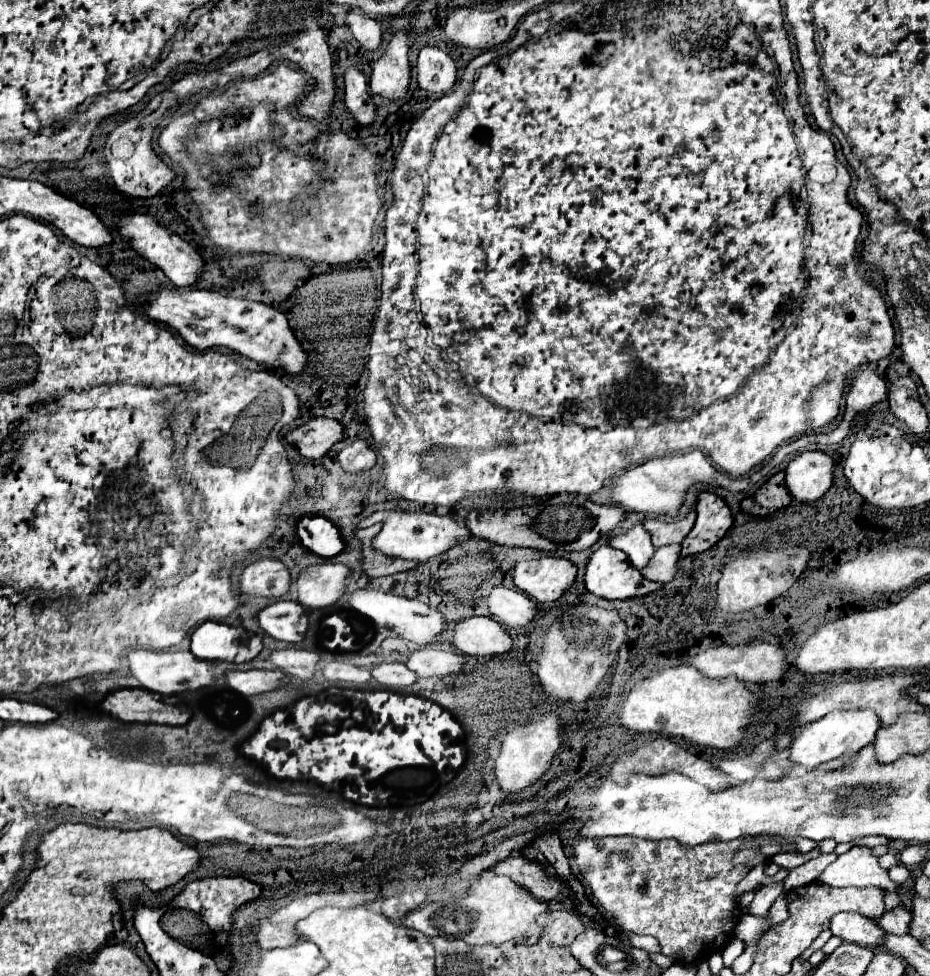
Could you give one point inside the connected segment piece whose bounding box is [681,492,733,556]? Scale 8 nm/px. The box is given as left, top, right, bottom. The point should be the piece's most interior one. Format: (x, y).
(713, 517)

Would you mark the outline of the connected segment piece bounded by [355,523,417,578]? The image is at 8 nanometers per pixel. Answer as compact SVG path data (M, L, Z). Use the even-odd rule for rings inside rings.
M381 523L373 524L369 528L355 530L355 538L361 542L361 568L367 576L375 578L375 576L389 576L395 572L403 572L403 570L411 570L413 566L417 566L417 562L407 562L407 560L389 560L389 556L381 556L379 552L371 550L371 538L380 532Z

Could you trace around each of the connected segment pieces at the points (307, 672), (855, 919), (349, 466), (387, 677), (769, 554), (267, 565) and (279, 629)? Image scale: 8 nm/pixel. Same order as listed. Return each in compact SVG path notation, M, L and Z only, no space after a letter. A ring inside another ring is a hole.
M285 648L285 650L275 650L269 656L269 662L277 666L277 670L297 676L301 680L309 680L317 668L319 656L315 652L303 650L303 648Z
M857 912L835 914L831 918L829 930L843 942L853 942L861 946L877 946L877 936L881 936L881 928L877 928L871 918L865 918Z
M357 438L337 454L337 460L347 472L361 472L375 464L375 452L367 446L365 440Z
M383 662L383 664L377 664L373 670L371 670L371 676L373 680L377 680L381 686L387 686L387 688L407 688L415 682L415 674L401 662Z
M799 544L779 550L759 550L747 558L729 560L721 570L721 580L717 582L717 606L725 612L745 612L769 604L797 582L801 572L807 568L809 554L811 546Z
M259 558L243 568L239 576L239 588L245 594L279 598L289 590L289 580L291 576L283 562L273 558Z
M277 600L257 612L259 628L275 640L301 642L307 632L305 608L293 600Z

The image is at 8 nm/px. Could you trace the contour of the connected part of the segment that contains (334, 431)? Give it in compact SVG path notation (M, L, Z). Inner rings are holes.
M325 416L313 418L285 434L285 440L297 446L297 450L305 458L325 456L331 450L331 446L341 438L343 438L343 426L337 420Z

